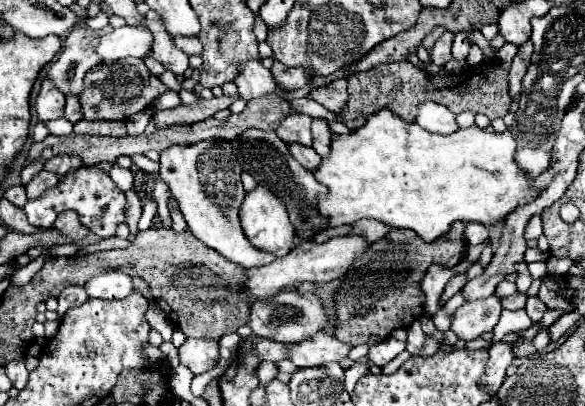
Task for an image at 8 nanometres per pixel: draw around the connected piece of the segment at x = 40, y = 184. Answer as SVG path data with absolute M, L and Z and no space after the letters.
M42 170L40 174L34 176L34 180L26 186L26 192L28 192L28 200L34 200L34 198L40 198L40 194L44 194L46 190L54 188L58 184L58 176L56 174L50 174L46 170Z

